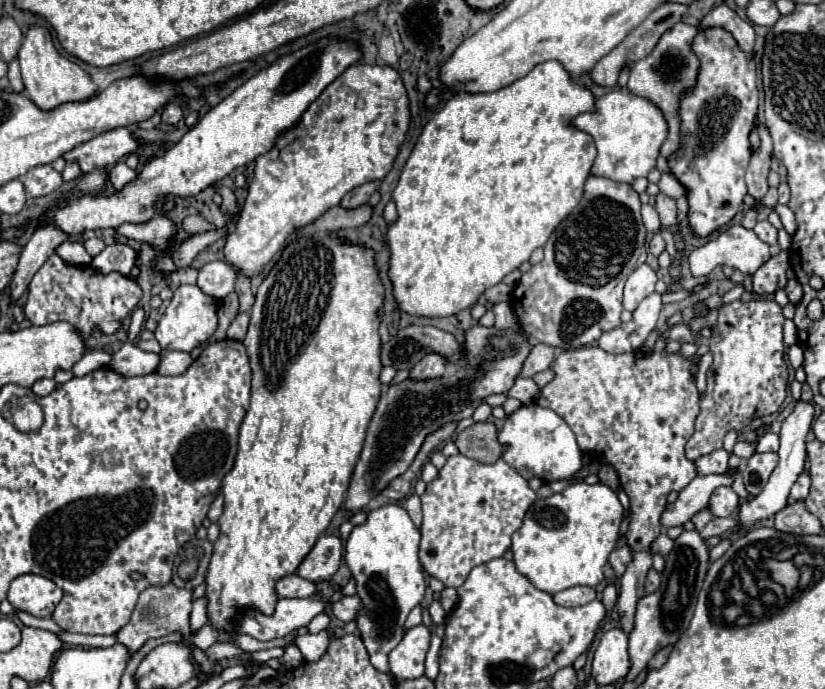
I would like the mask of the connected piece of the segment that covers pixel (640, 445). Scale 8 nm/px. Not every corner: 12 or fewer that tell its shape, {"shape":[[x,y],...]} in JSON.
{"shape":[[561,352],[537,400],[631,500],[617,612],[629,634],[685,444],[691,358]]}

